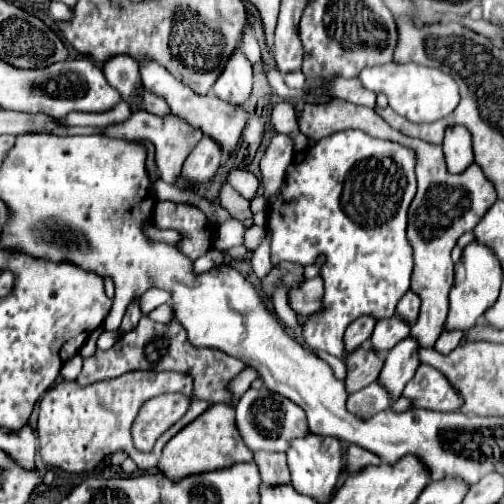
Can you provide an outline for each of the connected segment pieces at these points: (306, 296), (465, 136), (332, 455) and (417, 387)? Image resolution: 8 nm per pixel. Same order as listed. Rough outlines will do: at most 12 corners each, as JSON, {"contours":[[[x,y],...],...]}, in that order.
{"contours":[[[319,277],[291,289],[289,305],[301,317],[317,313],[323,299]],[[449,127],[443,153],[449,173],[473,163],[471,133]],[[315,433],[287,449],[293,487],[323,503],[343,471],[341,443]],[[419,365],[403,397],[413,407],[459,411],[463,399],[433,367]]]}

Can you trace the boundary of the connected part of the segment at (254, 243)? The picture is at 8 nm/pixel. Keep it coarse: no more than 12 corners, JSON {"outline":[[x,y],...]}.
{"outline":[[249,227],[245,231],[245,247],[255,251],[265,237],[265,229]]}

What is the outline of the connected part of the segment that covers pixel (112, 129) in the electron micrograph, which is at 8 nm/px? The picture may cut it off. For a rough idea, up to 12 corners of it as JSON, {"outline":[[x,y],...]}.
{"outline":[[137,111],[103,135],[151,141],[161,179],[177,181],[203,137],[177,115]]}

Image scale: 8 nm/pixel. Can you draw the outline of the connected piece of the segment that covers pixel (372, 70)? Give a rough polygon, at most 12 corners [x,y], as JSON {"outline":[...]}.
{"outline":[[417,63],[367,67],[359,79],[413,123],[453,113],[459,89]]}

